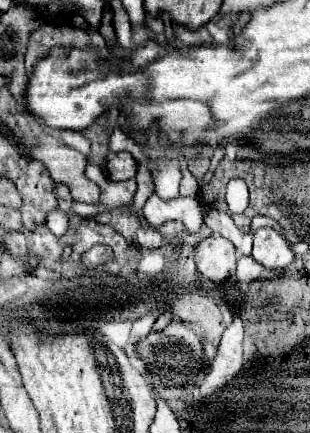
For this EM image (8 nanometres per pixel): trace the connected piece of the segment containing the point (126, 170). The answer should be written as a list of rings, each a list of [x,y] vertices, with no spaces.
[[[122,151],[122,153],[108,153],[108,173],[112,181],[124,181],[124,179],[132,179],[136,177],[136,159]]]

